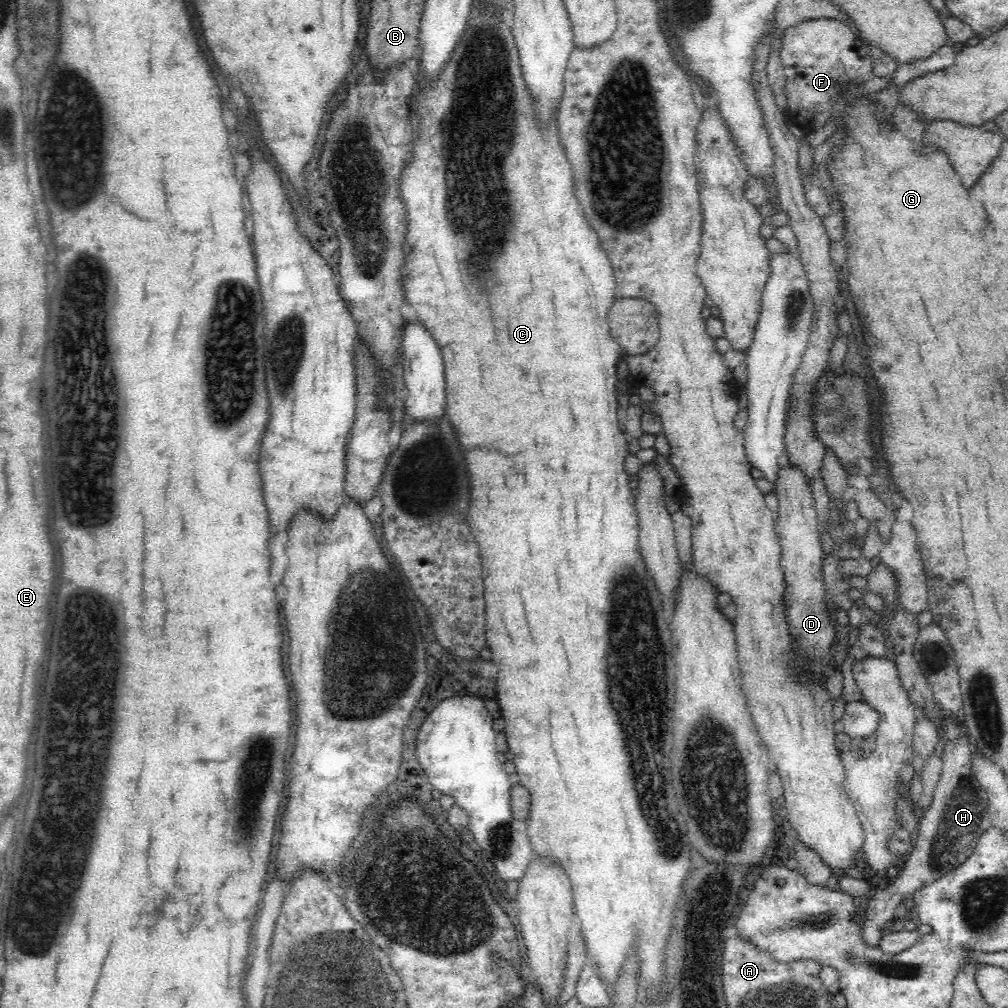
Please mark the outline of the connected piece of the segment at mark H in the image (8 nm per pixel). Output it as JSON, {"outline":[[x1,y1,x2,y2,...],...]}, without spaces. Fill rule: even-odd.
{"outline":[[962,732,960,740,946,742,941,777,930,806,918,818,919,828,914,837,913,849,903,858,898,878,884,890,878,889,872,896,859,924,860,935,866,945,877,946,882,934,890,929,889,926,895,919,896,907,903,904,904,899,965,862,975,853,978,840,990,828,994,828,987,813,986,791,973,775,973,747,968,735]]}

